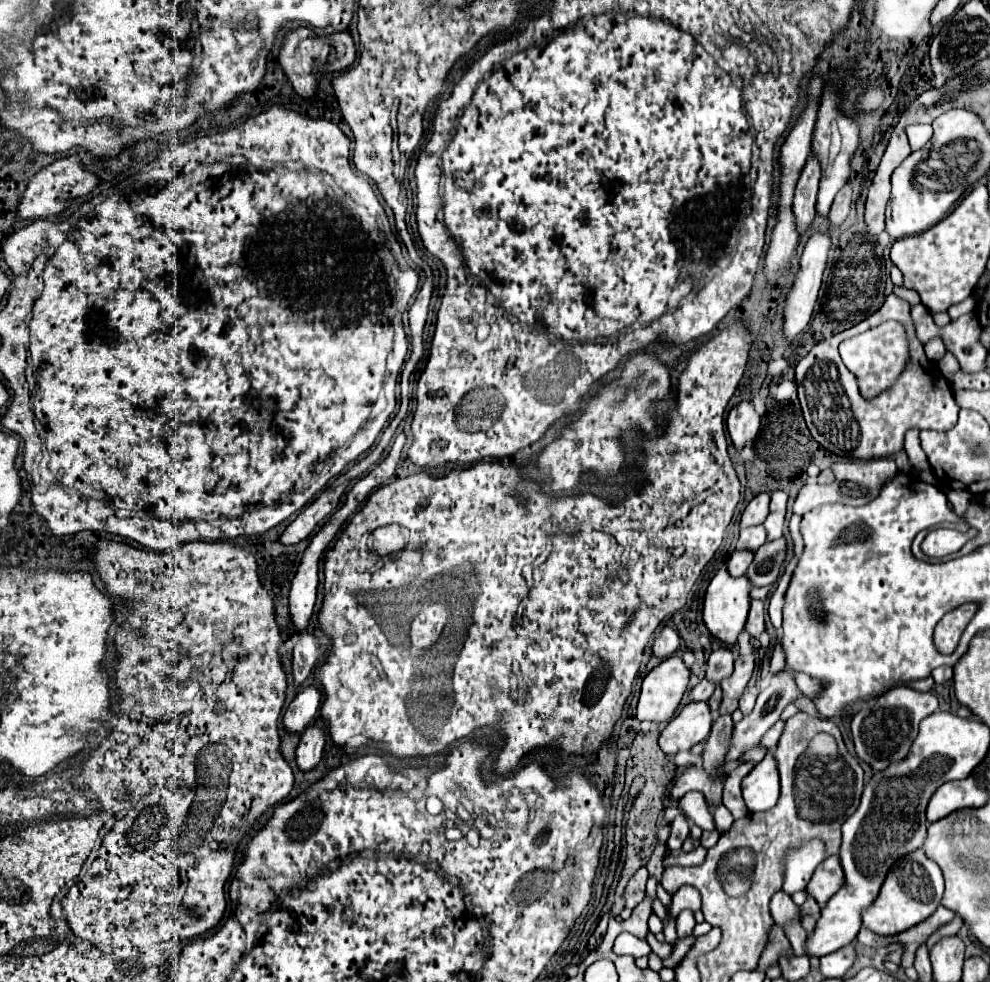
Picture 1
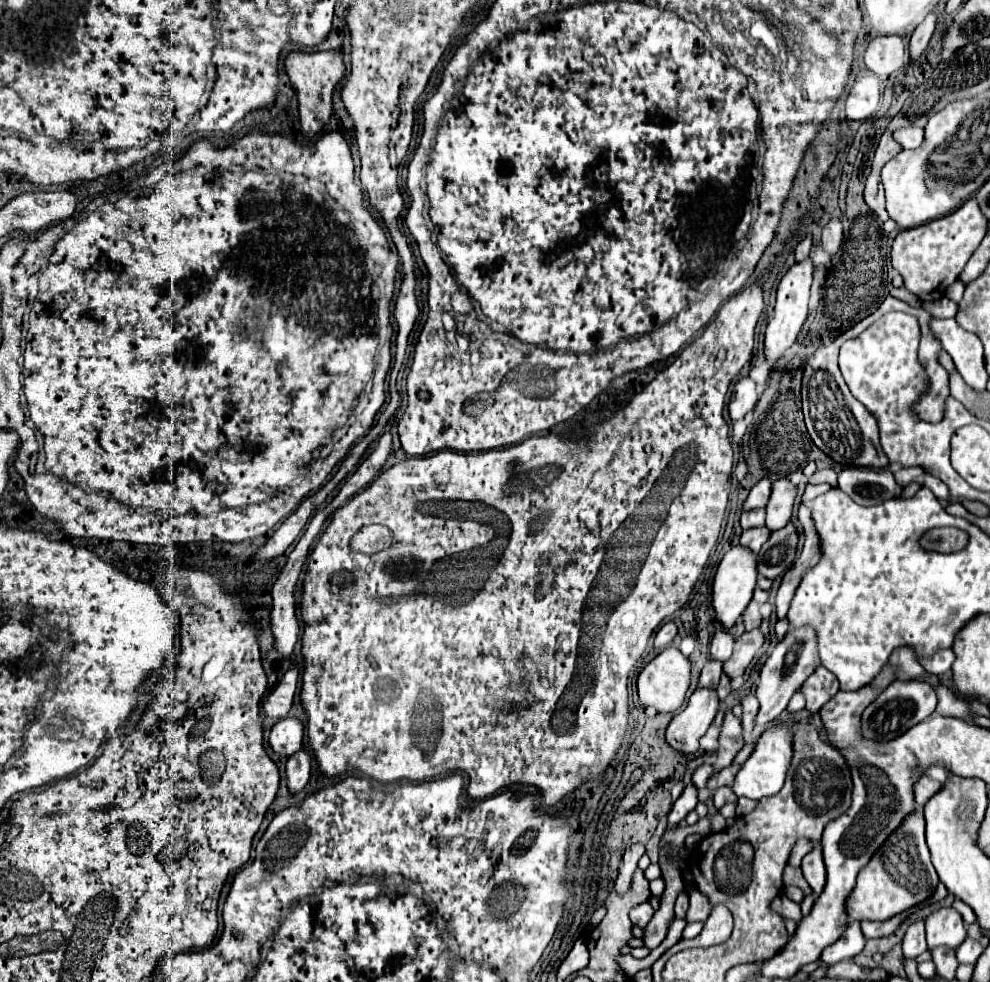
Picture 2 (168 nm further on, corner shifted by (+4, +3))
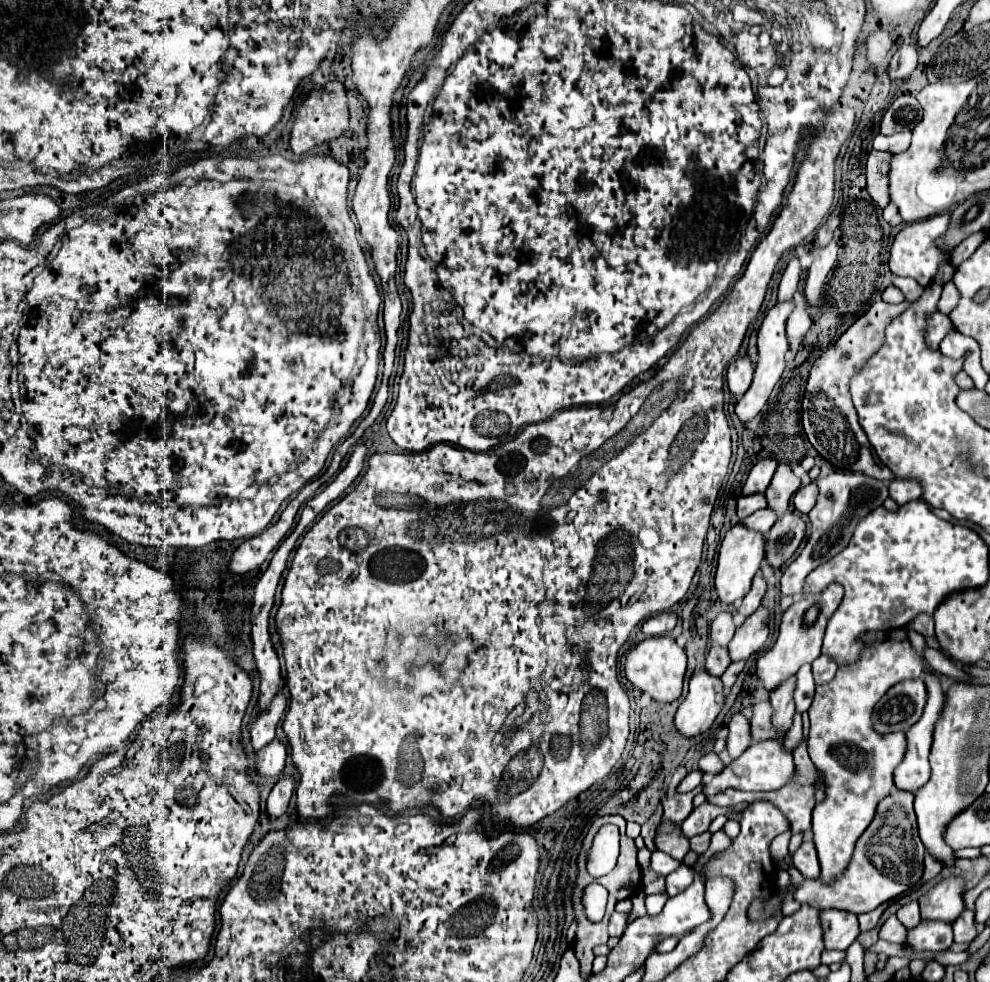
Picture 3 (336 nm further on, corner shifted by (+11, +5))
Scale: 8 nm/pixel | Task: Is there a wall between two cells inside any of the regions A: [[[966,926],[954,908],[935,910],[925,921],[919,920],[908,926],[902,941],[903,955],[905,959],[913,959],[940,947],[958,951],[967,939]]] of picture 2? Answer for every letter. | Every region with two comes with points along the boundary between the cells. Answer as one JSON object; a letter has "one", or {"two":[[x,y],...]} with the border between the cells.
{"A":{"two":[[924,921],[923,927],[928,949]]}}

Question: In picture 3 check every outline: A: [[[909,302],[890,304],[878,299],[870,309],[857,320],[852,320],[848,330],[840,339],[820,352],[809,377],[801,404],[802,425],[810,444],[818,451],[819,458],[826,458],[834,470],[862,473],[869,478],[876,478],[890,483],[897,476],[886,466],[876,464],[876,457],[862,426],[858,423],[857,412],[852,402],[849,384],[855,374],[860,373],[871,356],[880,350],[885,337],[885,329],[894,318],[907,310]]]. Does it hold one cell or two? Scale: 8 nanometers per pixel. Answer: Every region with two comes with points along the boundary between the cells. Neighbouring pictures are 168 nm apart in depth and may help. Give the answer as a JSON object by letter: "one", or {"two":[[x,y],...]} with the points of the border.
{"A":"one"}

